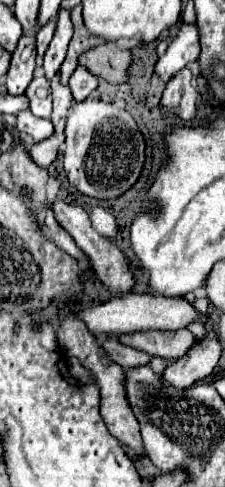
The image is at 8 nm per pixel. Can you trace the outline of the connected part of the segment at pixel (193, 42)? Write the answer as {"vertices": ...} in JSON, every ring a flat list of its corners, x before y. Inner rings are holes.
{"vertices":[[181,24,177,36,171,40,167,52,159,58,155,64,155,74,167,82,175,72,183,70,189,62,195,62,199,58,199,32,197,24]]}

